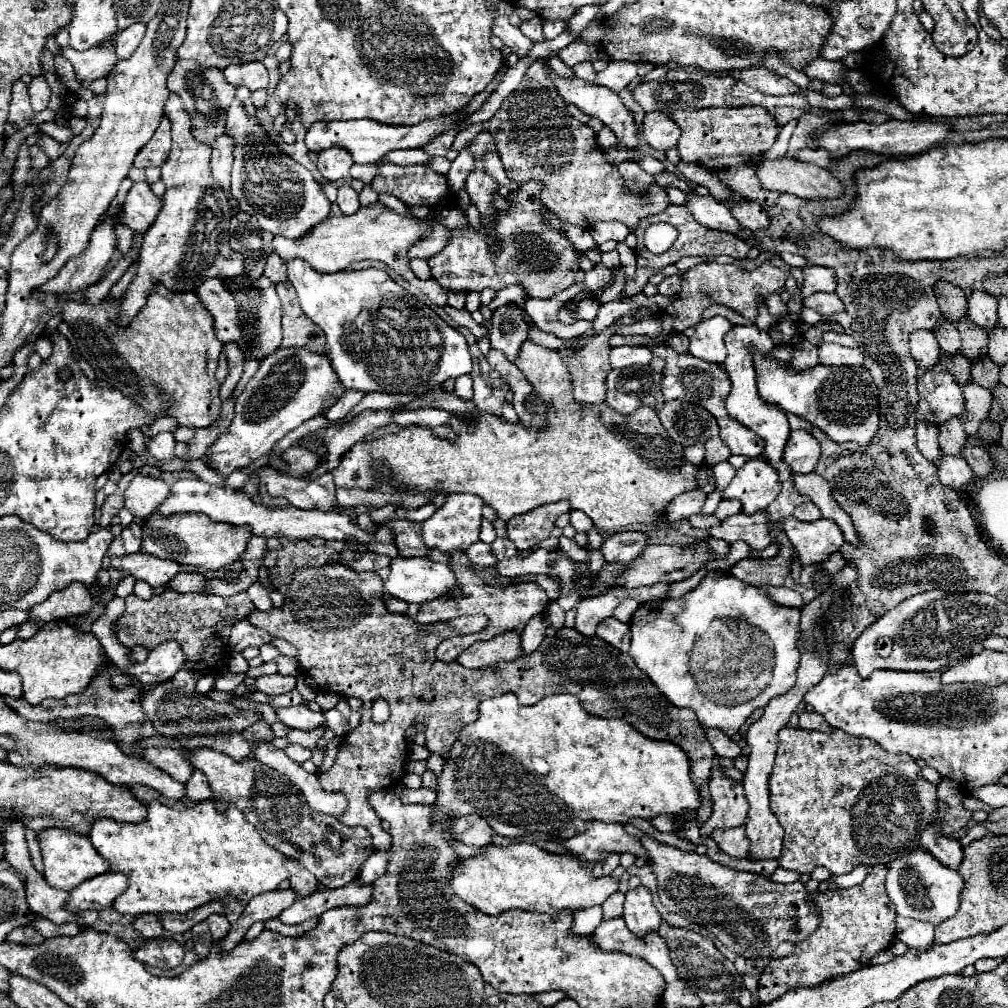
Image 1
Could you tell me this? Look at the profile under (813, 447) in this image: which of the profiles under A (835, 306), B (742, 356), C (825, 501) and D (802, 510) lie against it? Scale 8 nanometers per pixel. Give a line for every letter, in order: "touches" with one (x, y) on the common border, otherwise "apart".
A: apart
B: touches (783, 452)
C: touches (802, 473)
D: apart

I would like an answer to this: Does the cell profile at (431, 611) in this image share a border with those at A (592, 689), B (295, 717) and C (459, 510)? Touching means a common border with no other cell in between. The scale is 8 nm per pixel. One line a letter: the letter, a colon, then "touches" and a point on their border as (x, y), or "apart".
A: touches (440, 659)
B: apart
C: touches (457, 550)

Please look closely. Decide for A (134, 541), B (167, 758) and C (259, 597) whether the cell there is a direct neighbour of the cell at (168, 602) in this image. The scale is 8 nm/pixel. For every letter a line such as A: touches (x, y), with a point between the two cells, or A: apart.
A: apart
B: apart
C: touches (250, 599)

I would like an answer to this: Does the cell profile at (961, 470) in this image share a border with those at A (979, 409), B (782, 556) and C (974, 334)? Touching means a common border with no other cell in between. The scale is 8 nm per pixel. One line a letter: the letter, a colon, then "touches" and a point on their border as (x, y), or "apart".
A: apart
B: apart
C: apart

